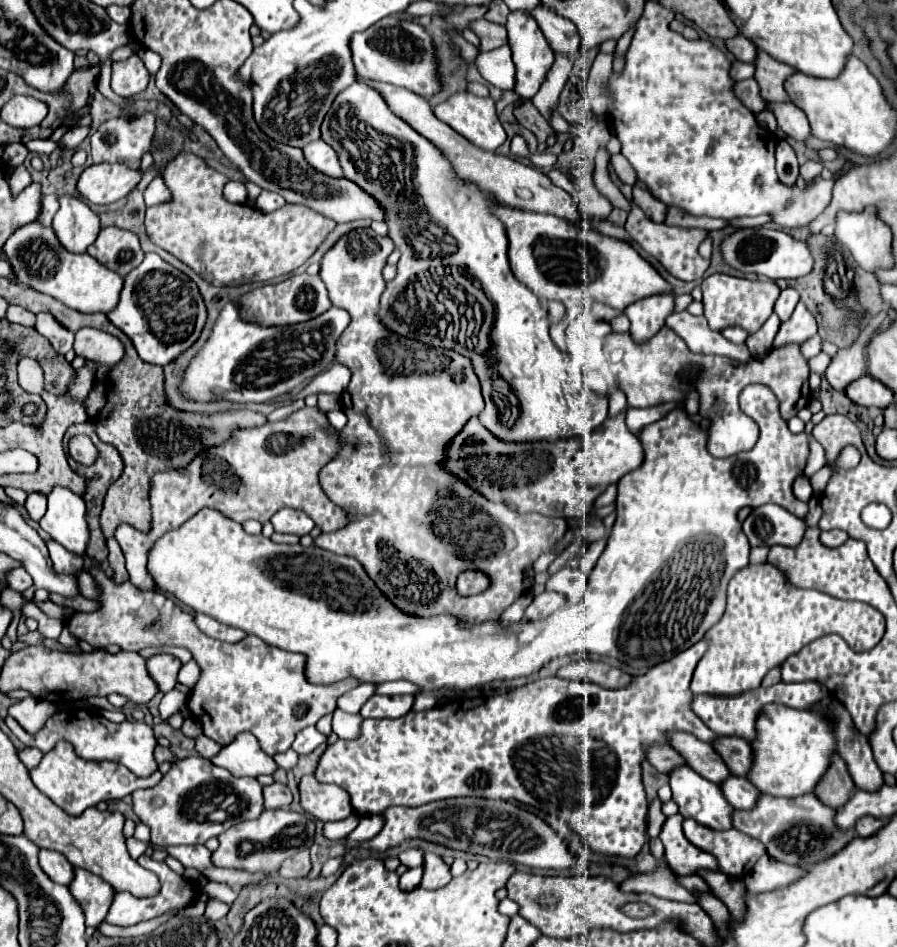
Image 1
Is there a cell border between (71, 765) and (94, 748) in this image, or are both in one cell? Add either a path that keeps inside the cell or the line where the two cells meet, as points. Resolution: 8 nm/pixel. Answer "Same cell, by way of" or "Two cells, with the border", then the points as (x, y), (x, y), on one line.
Two cells, with the border (47, 753), (59, 744), (60, 741), (67, 741), (75, 749), (76, 755), (82, 759), (118, 763)

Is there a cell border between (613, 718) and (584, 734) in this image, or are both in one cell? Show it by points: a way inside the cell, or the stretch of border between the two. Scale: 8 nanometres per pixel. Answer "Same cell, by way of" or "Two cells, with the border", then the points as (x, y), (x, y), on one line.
Same cell, by way of (592, 718)

